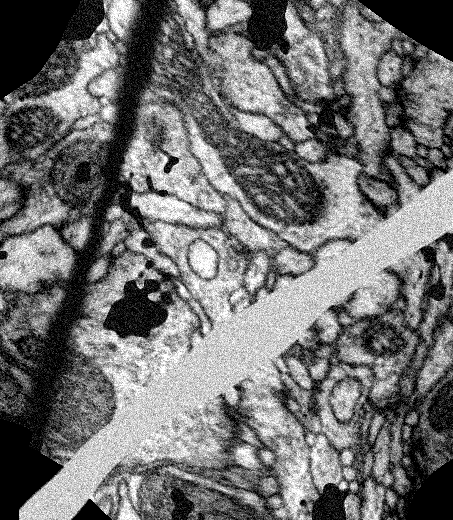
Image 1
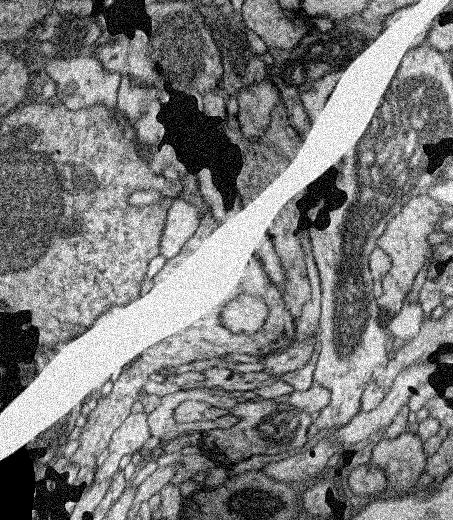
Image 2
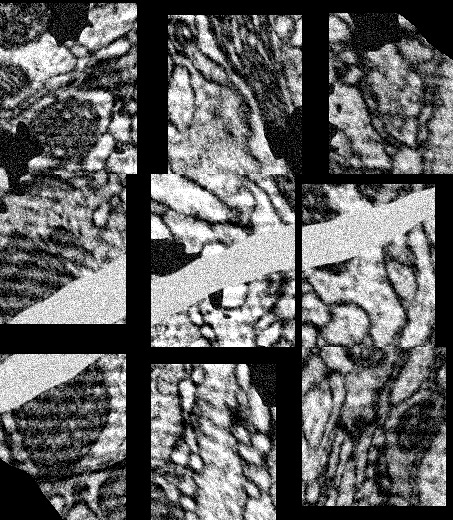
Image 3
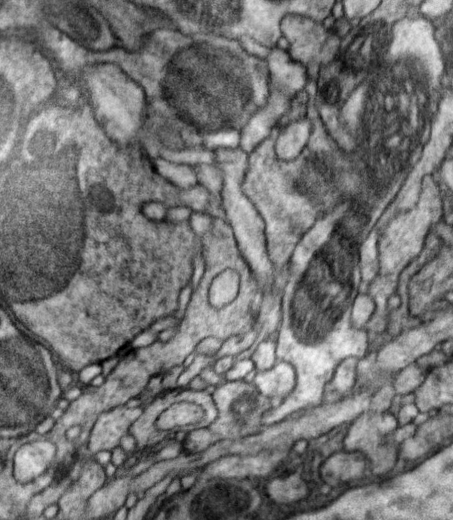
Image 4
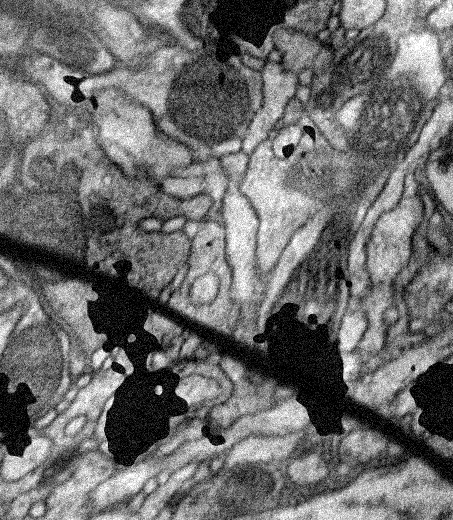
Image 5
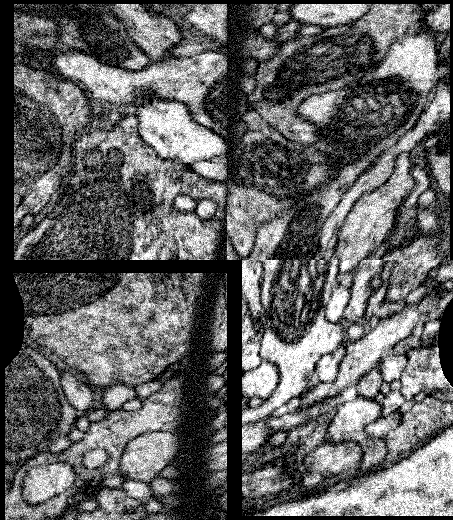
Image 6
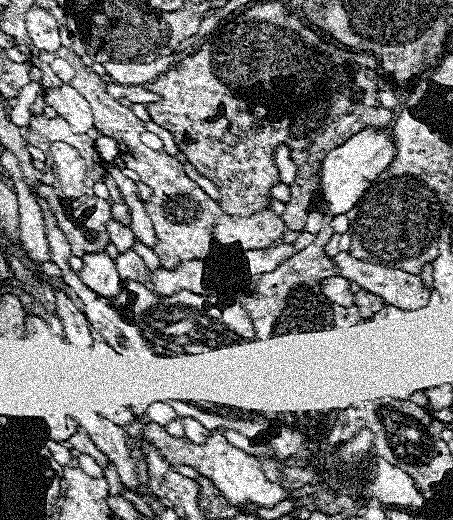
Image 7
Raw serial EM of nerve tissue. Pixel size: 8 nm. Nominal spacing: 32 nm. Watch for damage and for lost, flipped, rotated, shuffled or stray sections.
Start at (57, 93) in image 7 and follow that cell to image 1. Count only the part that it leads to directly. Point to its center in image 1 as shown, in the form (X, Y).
(326, 468)

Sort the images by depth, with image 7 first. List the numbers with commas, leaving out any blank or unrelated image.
7, 6, 5, 4, 1, 3, 2

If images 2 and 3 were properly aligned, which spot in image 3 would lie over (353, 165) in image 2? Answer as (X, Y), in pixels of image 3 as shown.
(230, 69)

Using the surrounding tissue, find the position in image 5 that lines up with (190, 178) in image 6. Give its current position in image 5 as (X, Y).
(159, 200)

